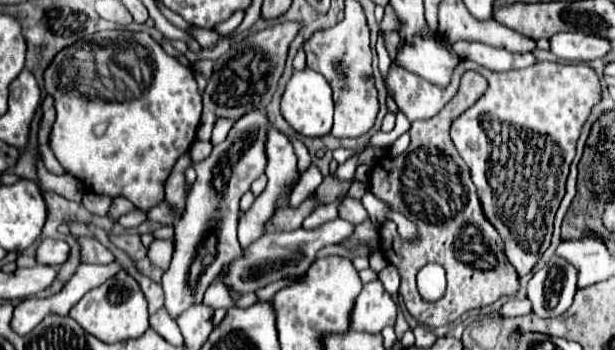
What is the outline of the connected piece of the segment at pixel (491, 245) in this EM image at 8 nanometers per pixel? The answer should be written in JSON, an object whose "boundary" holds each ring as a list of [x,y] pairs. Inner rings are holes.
{"boundary":[[[468,71],[460,79],[458,93],[430,119],[414,121],[410,127],[412,143],[398,157],[382,157],[370,169],[370,193],[390,205],[392,211],[404,213],[418,225],[418,241],[406,243],[396,235],[394,223],[386,221],[380,231],[380,251],[400,273],[400,295],[408,313],[430,329],[456,321],[470,309],[486,307],[504,295],[520,289],[518,273],[504,255],[504,243],[496,229],[482,213],[476,187],[468,167],[450,139],[450,123],[466,111],[474,99],[486,91],[488,83],[480,73]],[[426,263],[438,263],[446,269],[446,293],[434,303],[426,303],[416,289],[416,273]]]}

